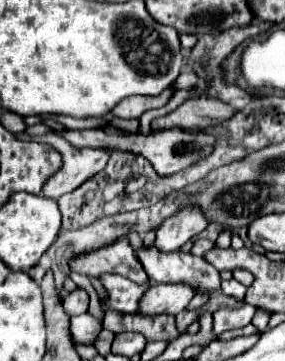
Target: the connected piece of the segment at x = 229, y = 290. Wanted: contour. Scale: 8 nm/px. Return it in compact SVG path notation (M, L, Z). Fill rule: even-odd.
M229 279L229 281L223 281L223 283L221 283L221 291L223 291L225 295L233 295L233 297L237 297L237 299L243 299L247 289L245 289L239 281Z

